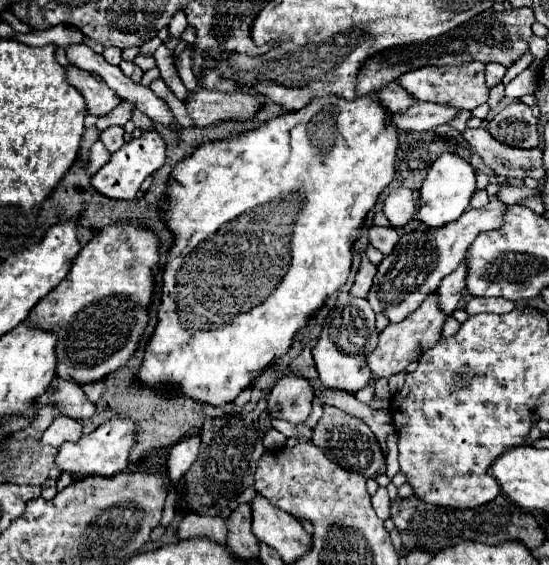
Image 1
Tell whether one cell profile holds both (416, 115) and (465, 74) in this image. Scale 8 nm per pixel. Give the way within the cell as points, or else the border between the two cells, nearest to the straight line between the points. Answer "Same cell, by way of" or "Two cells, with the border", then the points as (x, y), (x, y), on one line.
Two cells, with the border (418, 101), (436, 102), (437, 104), (454, 106), (455, 108), (458, 108), (460, 111)

